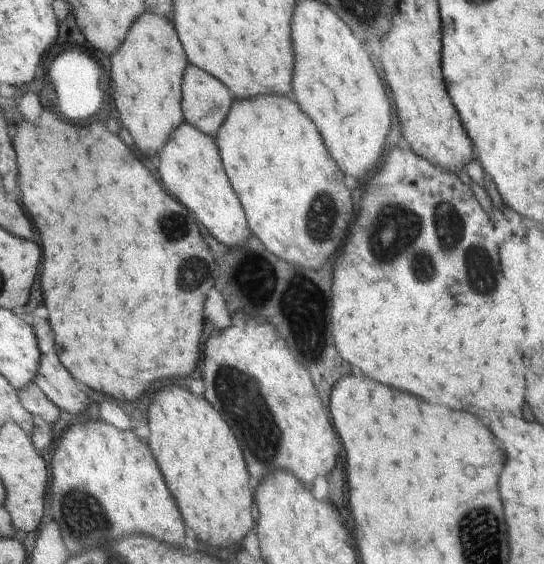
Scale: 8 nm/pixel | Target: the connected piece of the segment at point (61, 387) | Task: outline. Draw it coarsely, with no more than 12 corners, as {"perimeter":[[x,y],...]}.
{"perimeter":[[37,318],[43,353],[37,384],[63,410],[81,416],[91,404],[63,366],[55,332]]}

